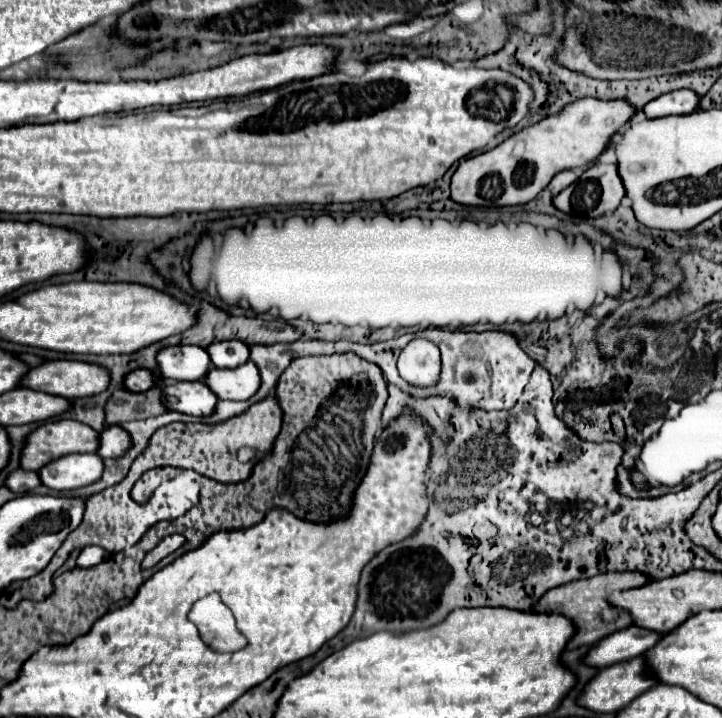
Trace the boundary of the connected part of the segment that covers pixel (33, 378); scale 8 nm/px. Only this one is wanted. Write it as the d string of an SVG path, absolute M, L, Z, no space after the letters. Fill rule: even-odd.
M50 360L32 368L22 386L74 400L84 396L96 396L104 392L108 384L108 368L100 364L80 360Z

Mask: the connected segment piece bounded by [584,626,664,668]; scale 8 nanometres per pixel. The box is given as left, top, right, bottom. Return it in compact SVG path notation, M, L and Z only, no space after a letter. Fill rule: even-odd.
M630 626L624 630L618 630L610 636L606 636L604 640L600 640L584 658L586 664L596 666L596 668L604 668L608 664L616 664L622 660L630 660L636 658L648 650L652 650L664 634L660 632L652 632L640 626Z

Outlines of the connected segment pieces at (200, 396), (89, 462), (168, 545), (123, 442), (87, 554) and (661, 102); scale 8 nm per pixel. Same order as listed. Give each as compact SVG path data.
M176 382L164 386L164 404L168 410L206 418L214 414L218 398L204 382Z
M72 454L42 468L40 480L52 490L76 490L102 478L104 460L98 454Z
M166 536L156 548L154 548L154 556L152 556L152 564L156 566L162 558L166 558L168 554L172 554L172 552L176 552L182 544L184 544L186 540L184 540L184 536Z
M110 426L100 432L100 456L102 458L118 458L124 456L132 448L132 438L122 426Z
M88 546L88 548L84 548L84 550L80 552L76 564L78 564L80 568L84 568L84 566L96 566L96 564L100 564L100 562L106 560L106 558L108 558L108 552L106 552L104 548Z
M676 90L652 100L644 106L644 114L648 118L668 116L668 114L690 114L700 108L700 96L692 90Z

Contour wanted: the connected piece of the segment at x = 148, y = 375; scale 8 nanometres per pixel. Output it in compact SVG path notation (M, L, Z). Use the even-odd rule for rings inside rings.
M134 370L126 376L124 384L130 392L146 392L148 388L154 388L162 378L152 370Z

